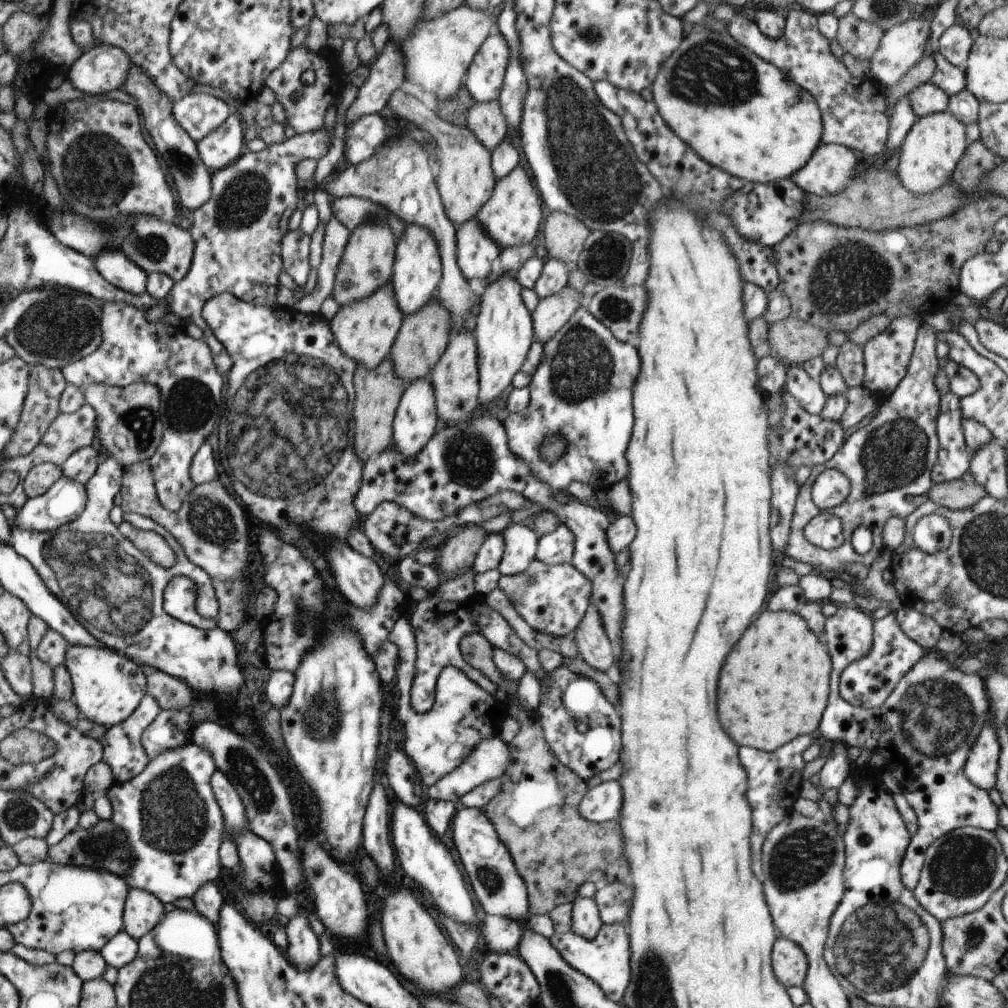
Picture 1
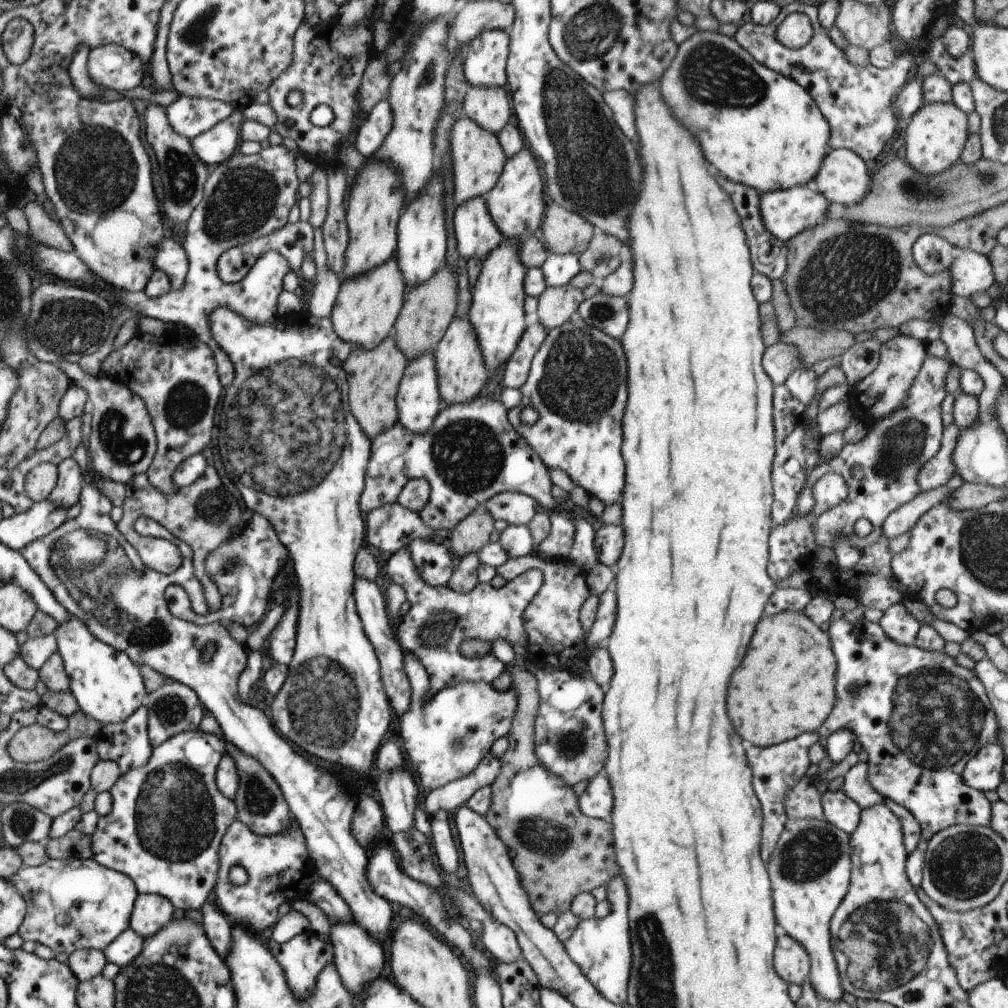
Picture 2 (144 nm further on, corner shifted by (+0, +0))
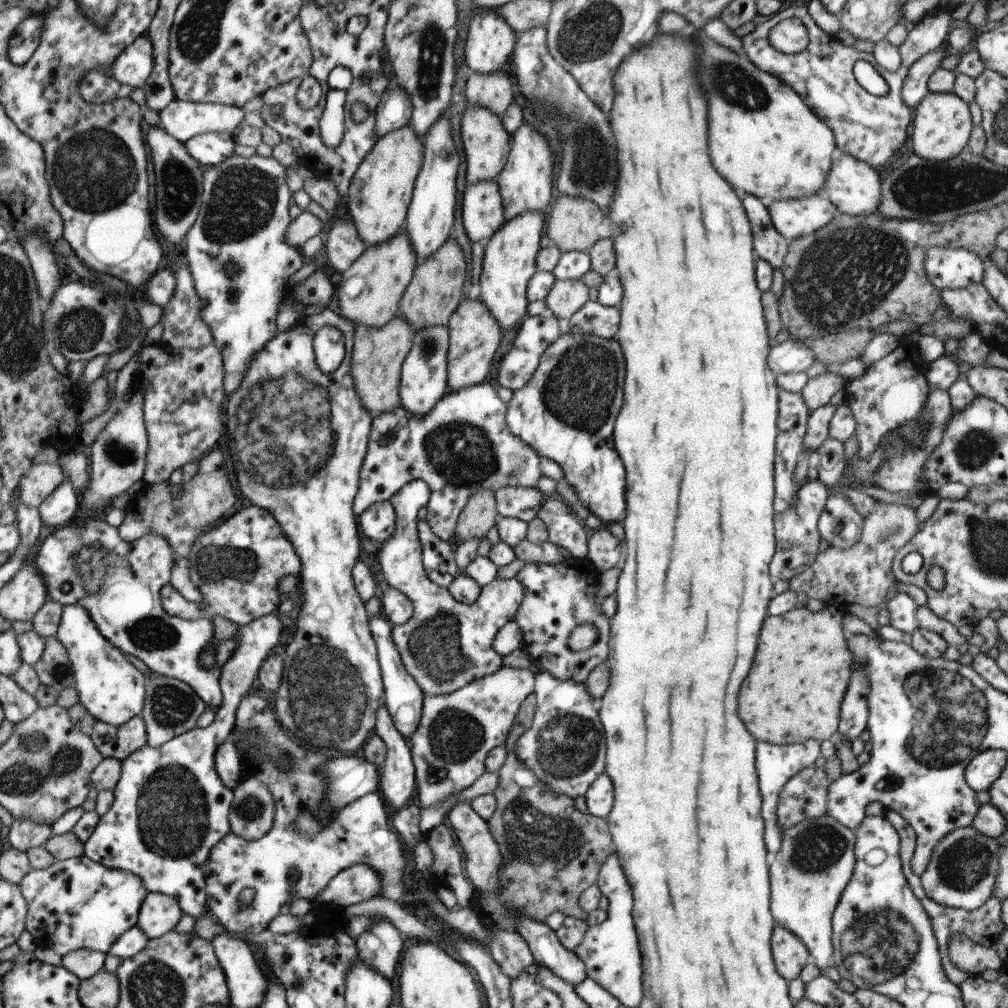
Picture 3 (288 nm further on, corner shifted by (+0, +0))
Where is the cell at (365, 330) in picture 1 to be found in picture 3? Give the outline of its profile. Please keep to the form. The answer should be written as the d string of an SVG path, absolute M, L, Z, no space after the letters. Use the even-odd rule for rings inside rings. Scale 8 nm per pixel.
M399 230L397 236L391 240L367 248L351 266L345 270L339 278L339 284L335 284L335 298L333 308L337 314L351 322L355 328L365 326L371 330L383 328L387 322L391 322L399 312L399 300L407 288L407 284L413 278L413 270L417 264L417 256L411 248L411 242L403 230Z

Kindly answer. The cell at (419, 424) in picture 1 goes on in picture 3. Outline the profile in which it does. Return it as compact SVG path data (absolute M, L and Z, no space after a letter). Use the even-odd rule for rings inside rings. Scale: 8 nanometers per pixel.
M447 326L425 328L413 332L413 344L405 362L401 364L401 380L399 380L399 398L401 408L413 416L425 416L435 408L435 404L447 394L447 348L449 348L449 330Z

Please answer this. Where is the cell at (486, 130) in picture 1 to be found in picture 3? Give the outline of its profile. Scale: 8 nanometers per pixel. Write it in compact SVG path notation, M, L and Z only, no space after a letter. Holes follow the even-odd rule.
M503 72L495 74L469 74L465 84L467 106L487 108L495 116L503 116L507 106L513 104L511 80Z

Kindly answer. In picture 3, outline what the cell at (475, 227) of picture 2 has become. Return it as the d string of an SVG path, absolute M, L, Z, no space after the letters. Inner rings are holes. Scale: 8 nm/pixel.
M495 180L465 188L461 220L469 244L479 242L481 246L505 224L499 186Z

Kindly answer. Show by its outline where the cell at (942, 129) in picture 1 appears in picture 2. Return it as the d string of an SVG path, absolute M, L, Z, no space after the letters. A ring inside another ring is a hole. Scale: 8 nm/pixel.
M953 102L949 104L927 104L921 106L919 112L915 112L913 118L903 126L903 160L921 176L931 178L947 172L951 166L955 166L961 160L961 152L965 148L965 142L969 138L967 132L967 114L961 112Z

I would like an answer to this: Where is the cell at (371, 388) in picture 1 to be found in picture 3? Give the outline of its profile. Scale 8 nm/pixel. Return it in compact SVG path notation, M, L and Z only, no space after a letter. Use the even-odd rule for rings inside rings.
M395 316L379 330L371 330L365 326L357 326L353 334L353 352L351 352L351 378L355 386L355 394L365 410L365 416L375 420L381 414L389 414L401 406L399 398L399 380L401 380L401 364L409 354L413 344L413 328Z

